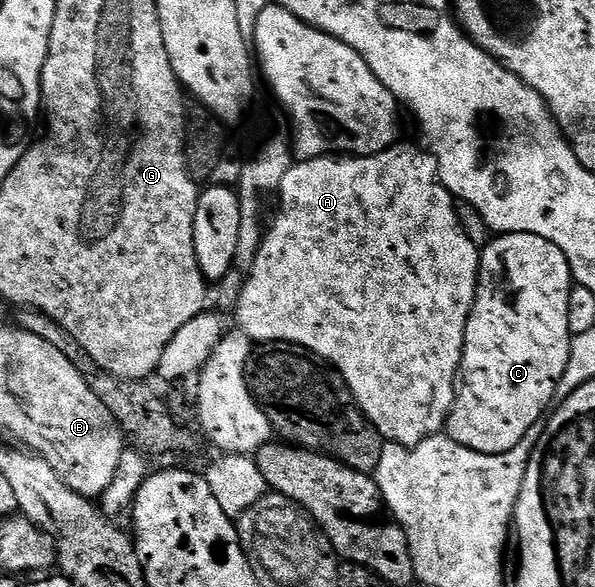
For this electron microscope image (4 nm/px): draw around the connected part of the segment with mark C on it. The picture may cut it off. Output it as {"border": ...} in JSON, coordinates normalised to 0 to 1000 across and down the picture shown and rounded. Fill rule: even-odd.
{"border":[[[842,397],[812,419],[800,508],[783,550],[766,680],[750,719],[750,741],[763,755],[817,775],[855,772],[891,743],[892,731],[899,733],[929,695],[938,646],[945,646],[945,632],[951,632],[958,612],[963,571],[955,523],[963,484],[951,434],[924,407],[911,407],[911,400]]]}

